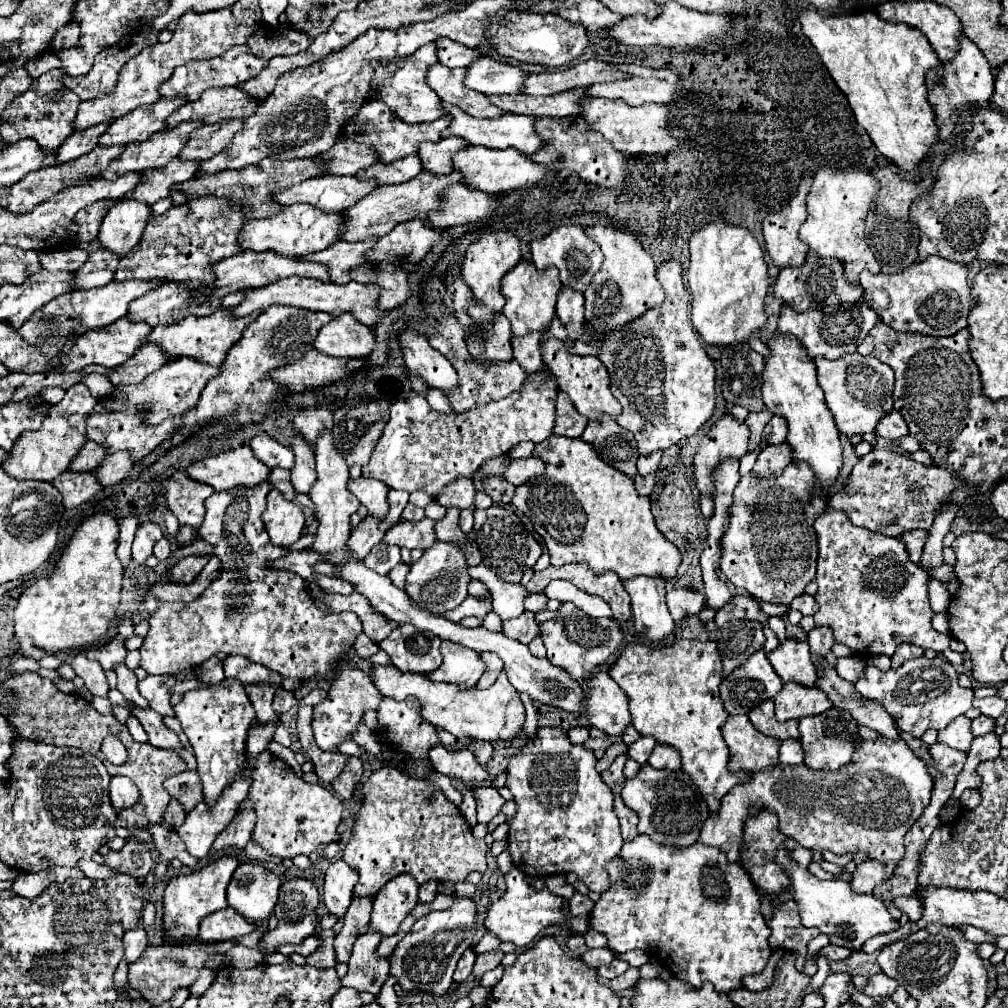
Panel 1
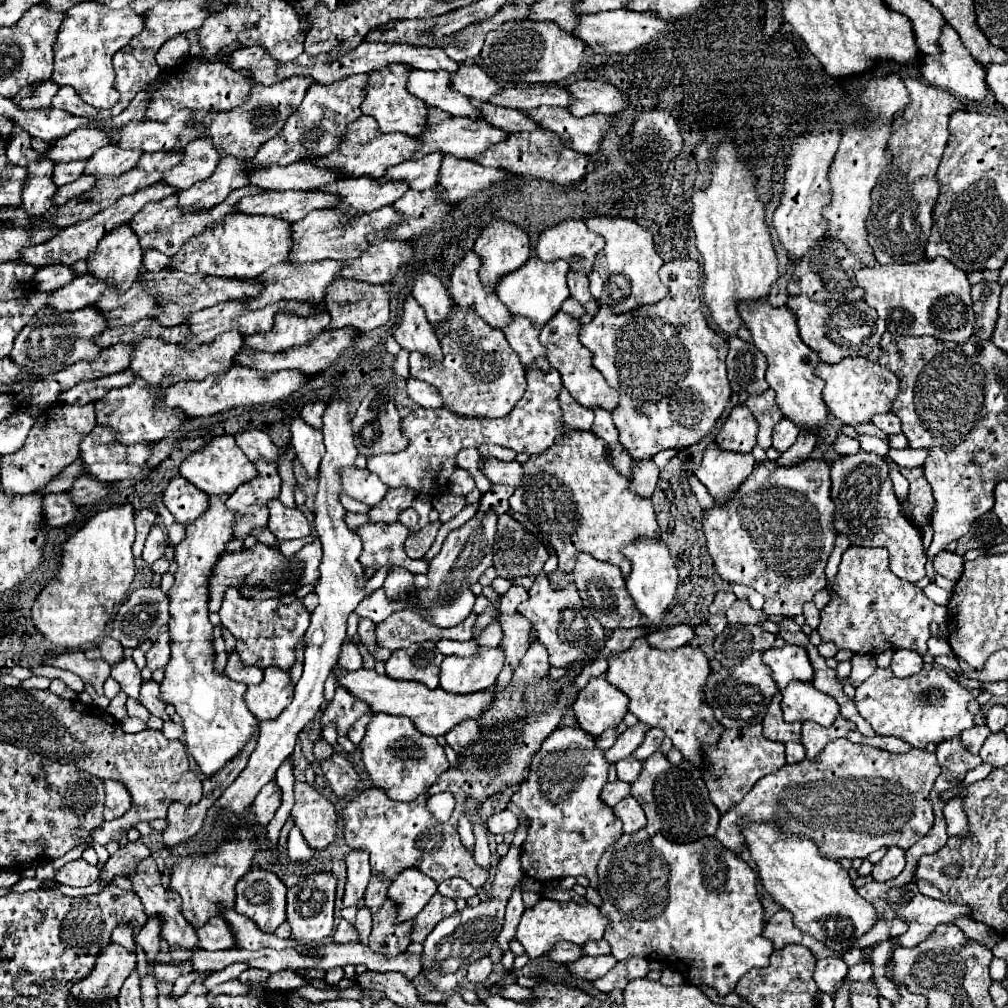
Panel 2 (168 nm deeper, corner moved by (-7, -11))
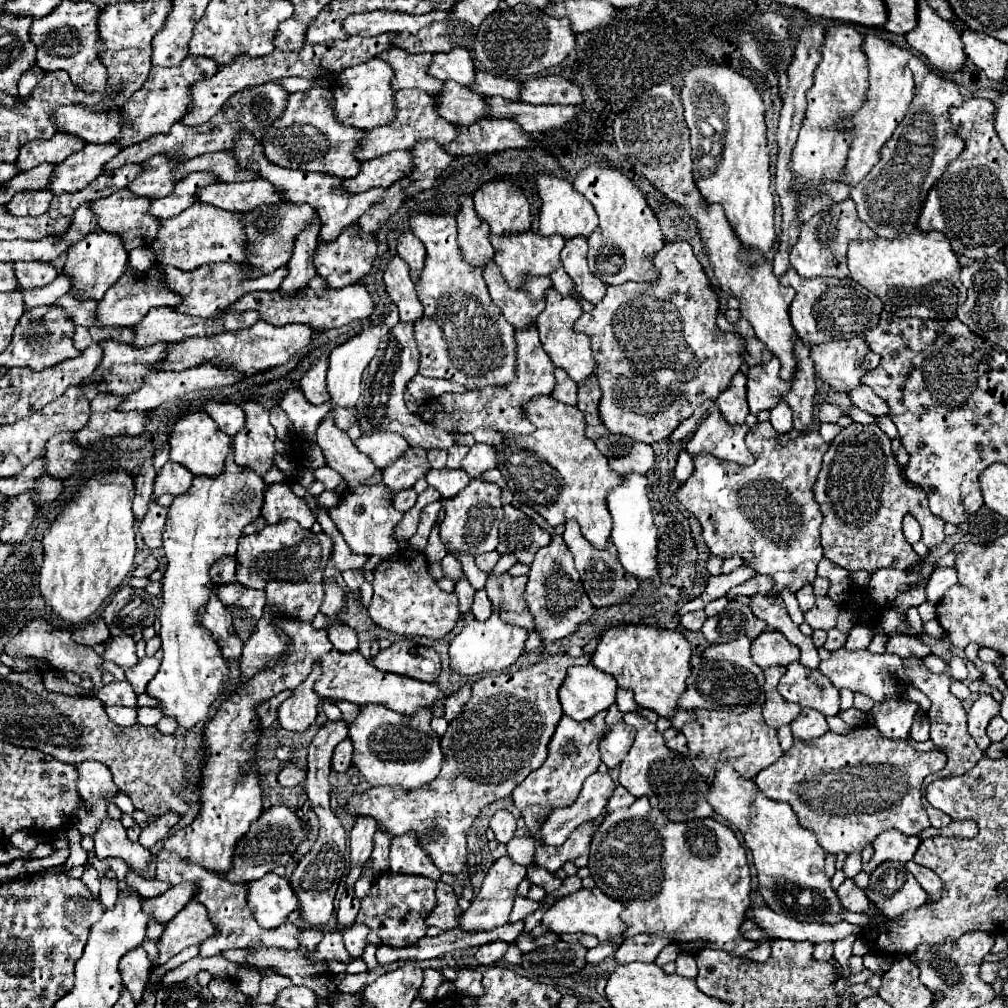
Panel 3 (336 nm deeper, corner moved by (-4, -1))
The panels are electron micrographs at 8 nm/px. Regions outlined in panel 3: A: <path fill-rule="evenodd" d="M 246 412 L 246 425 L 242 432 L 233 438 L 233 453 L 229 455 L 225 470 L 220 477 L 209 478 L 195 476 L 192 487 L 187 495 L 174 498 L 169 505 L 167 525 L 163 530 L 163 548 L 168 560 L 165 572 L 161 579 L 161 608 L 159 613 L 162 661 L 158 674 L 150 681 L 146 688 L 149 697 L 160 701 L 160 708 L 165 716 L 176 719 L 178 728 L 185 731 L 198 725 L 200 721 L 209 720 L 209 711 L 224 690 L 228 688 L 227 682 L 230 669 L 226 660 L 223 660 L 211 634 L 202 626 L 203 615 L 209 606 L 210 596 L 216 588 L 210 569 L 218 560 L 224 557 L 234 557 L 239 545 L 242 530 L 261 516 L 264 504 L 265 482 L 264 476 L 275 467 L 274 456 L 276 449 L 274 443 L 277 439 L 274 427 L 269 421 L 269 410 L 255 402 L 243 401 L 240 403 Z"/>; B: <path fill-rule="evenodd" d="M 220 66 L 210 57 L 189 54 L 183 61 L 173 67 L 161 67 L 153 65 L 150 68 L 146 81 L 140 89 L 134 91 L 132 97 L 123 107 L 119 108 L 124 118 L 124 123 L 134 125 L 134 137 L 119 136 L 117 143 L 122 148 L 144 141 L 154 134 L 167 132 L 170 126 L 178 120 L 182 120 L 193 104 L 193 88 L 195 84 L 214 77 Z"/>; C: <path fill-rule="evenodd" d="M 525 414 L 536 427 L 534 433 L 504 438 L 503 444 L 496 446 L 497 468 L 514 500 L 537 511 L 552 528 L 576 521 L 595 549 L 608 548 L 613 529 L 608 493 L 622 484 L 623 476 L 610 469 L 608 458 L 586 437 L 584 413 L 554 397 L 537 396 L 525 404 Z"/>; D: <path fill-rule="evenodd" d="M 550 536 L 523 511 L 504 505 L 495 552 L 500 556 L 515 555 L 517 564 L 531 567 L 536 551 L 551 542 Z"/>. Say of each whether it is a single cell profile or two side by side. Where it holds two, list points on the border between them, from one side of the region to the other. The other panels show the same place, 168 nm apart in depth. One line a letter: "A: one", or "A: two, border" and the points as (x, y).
A: two, border (233, 451), (234, 462), (239, 467), (255, 472), (262, 478)
B: one
C: one
D: one

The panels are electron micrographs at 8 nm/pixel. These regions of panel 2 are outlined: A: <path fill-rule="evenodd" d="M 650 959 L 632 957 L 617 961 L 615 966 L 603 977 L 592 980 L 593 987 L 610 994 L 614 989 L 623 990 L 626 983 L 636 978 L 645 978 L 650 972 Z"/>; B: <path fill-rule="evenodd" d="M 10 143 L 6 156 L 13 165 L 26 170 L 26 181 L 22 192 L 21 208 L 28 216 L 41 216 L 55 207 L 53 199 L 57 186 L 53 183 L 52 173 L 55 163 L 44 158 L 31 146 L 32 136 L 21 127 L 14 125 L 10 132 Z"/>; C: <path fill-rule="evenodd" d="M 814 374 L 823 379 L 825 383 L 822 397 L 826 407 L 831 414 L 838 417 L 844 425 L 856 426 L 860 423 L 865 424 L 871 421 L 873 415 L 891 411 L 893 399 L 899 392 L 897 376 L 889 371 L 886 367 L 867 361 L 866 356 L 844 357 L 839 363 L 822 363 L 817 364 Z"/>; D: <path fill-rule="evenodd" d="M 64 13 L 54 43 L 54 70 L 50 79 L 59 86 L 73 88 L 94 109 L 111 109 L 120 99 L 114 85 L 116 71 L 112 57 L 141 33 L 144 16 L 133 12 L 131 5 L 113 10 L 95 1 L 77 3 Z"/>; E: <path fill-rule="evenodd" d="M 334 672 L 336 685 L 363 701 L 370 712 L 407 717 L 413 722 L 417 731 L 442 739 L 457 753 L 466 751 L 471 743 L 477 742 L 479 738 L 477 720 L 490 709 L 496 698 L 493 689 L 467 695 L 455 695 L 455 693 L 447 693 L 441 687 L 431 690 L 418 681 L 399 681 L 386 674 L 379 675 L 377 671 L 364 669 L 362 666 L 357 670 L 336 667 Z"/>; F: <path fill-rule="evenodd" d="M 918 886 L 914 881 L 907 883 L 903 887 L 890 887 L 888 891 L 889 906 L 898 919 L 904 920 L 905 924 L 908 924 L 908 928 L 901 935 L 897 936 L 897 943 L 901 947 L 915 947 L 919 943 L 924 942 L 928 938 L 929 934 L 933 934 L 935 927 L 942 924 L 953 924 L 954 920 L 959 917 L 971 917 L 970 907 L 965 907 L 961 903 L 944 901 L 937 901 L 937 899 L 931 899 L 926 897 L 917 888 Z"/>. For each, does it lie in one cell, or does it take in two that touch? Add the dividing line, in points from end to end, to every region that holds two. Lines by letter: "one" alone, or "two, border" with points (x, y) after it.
A: one
B: one
C: one
D: one
E: two, border (476, 720), (470, 717), (465, 718), (454, 726), (442, 739)
F: one

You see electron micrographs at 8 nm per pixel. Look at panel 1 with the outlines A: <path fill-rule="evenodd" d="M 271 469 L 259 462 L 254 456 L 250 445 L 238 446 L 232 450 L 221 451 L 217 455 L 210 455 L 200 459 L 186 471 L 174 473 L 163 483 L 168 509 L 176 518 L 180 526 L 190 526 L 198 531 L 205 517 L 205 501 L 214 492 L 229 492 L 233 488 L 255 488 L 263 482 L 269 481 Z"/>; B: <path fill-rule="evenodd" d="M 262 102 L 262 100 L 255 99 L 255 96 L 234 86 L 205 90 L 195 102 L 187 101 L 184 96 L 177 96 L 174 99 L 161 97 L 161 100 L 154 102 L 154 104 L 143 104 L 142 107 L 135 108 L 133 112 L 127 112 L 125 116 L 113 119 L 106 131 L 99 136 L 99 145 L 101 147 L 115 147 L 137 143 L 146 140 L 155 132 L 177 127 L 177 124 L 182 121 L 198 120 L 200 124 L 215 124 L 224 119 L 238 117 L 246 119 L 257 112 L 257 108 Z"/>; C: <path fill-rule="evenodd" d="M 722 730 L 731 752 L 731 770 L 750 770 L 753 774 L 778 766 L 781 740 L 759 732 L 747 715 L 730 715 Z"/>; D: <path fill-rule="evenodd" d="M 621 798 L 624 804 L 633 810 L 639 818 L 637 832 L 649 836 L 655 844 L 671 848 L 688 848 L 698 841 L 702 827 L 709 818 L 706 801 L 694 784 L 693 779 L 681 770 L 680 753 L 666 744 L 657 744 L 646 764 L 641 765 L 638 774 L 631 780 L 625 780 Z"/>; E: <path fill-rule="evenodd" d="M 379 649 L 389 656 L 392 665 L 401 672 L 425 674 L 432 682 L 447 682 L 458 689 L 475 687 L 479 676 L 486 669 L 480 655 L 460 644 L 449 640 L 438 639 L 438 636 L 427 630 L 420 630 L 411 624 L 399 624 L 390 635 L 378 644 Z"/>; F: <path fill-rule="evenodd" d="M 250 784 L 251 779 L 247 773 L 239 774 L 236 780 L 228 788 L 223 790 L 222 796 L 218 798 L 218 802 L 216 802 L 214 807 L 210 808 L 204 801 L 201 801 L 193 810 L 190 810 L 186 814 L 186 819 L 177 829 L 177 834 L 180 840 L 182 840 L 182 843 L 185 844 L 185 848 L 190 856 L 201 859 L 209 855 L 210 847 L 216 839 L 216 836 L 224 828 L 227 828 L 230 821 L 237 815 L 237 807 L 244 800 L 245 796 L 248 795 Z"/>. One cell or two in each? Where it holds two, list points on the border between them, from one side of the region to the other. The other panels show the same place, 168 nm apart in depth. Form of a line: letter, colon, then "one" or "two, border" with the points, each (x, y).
A: two, border (186, 471), (192, 478), (208, 484), (216, 491)
B: two, border (187, 103), (178, 107), (165, 120), (166, 128)
C: one
D: two, border (646, 763), (656, 768), (680, 769)
E: two, border (443, 641), (439, 645), (441, 663), (428, 675)
F: one

